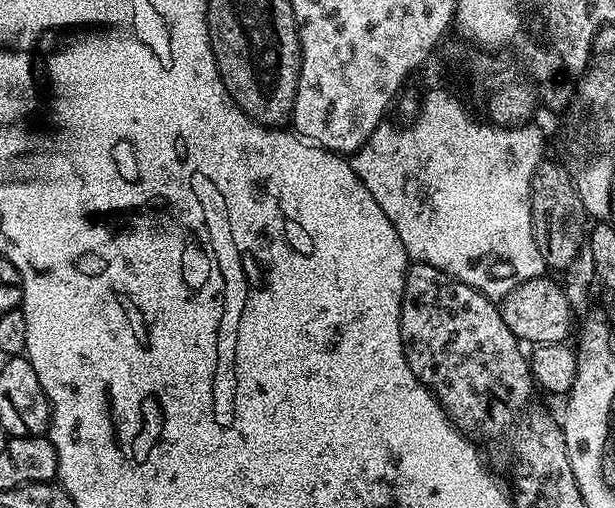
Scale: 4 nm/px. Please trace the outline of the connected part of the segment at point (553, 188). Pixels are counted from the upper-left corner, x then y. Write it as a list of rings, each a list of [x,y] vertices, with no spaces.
[[[542,160],[535,168],[531,180],[531,236],[535,236],[535,248],[543,256],[546,267],[553,272],[564,272],[578,261],[587,242],[587,215],[583,200],[579,200],[574,175],[557,162]]]

